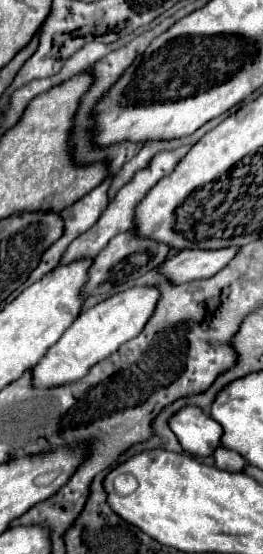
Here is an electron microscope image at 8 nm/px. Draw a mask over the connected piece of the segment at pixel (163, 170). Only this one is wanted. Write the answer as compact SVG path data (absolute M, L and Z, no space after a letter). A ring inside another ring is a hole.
M188 144L188 146L180 146L180 148L176 148L176 150L162 150L162 152L158 152L158 154L150 160L150 164L148 164L146 168L138 170L138 172L134 174L134 178L118 190L118 194L114 196L114 200L112 200L112 202L106 206L106 210L102 212L100 220L98 220L88 232L84 232L82 236L78 236L78 238L68 246L68 250L66 250L66 254L64 254L64 258L62 258L60 264L68 264L68 262L78 260L78 258L84 258L84 256L94 258L96 254L100 254L100 250L104 250L104 248L108 246L108 242L110 242L116 234L120 234L120 232L124 232L124 230L130 230L130 228L136 224L136 206L140 204L140 200L144 200L144 196L146 196L164 176L168 176L168 174L174 172L176 164L188 154L190 148L192 148L192 146Z

